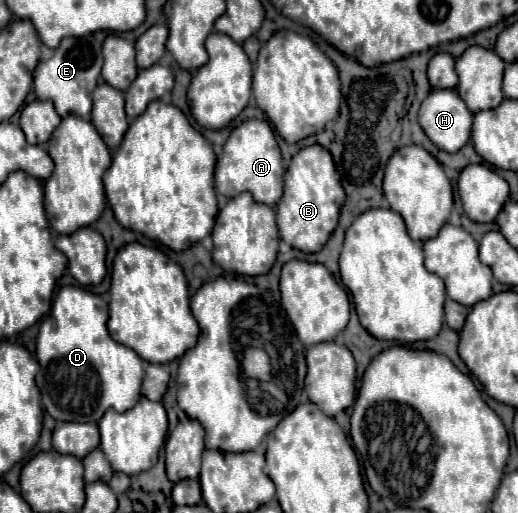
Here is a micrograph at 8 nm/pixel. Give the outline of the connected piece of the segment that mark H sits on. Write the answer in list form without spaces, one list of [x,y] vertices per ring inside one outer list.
[[[432,90],[420,106],[418,120],[440,150],[458,152],[470,140],[472,112],[454,90]]]

